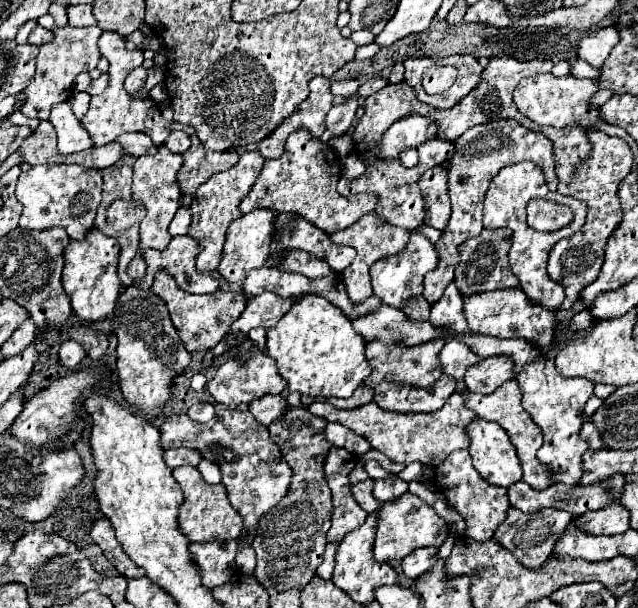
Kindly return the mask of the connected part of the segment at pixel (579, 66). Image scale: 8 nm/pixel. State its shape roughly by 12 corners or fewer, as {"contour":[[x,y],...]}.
{"contour":[[575,60],[571,74],[577,78],[599,78],[599,68]]}

